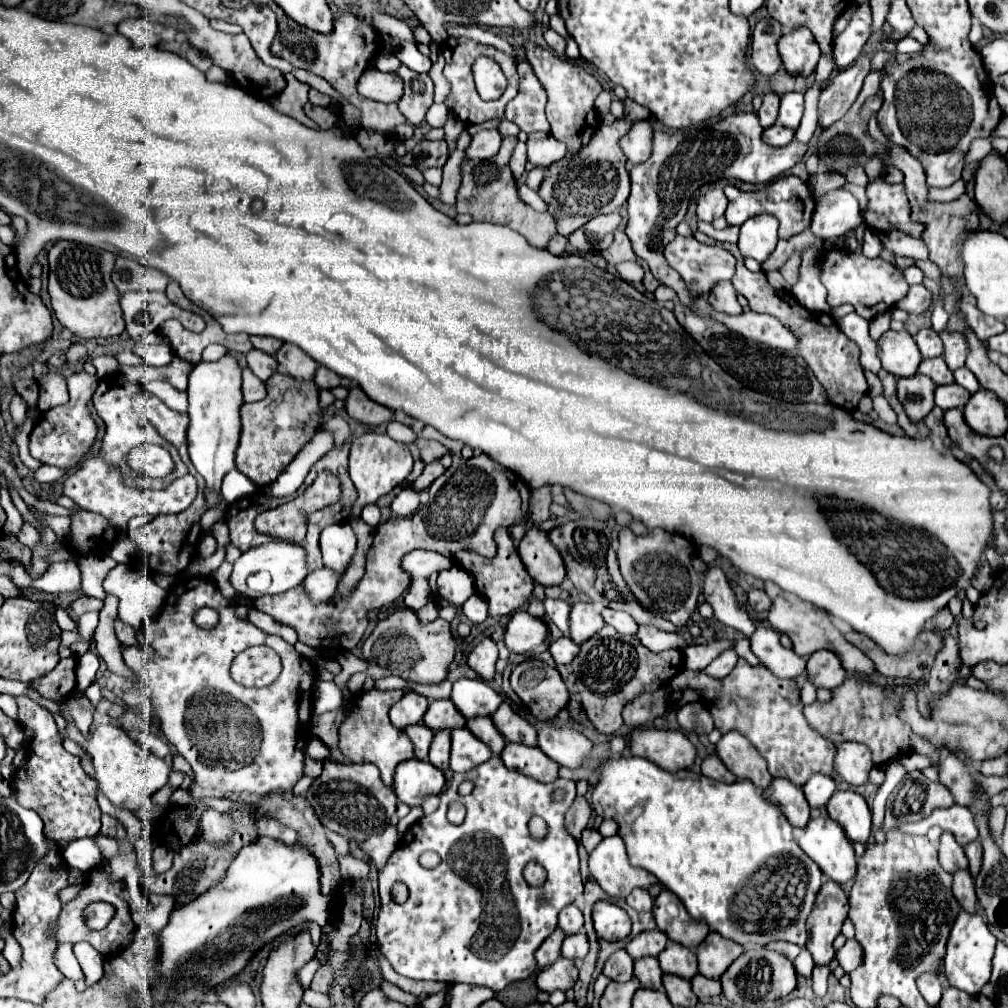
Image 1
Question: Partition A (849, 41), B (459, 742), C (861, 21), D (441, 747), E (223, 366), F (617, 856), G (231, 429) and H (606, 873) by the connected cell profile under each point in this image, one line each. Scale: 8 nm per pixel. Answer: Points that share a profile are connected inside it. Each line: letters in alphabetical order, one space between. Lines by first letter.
A C
B
D
E G
F H

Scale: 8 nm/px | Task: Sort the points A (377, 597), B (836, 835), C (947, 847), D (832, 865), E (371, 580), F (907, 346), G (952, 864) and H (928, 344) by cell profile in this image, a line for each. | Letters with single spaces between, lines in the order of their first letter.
A E
B D
C G
F
H

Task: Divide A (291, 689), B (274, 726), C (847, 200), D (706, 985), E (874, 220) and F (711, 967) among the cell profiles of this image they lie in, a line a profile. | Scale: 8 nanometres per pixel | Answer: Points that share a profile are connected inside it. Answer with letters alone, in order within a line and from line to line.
A B
C
D
E
F

